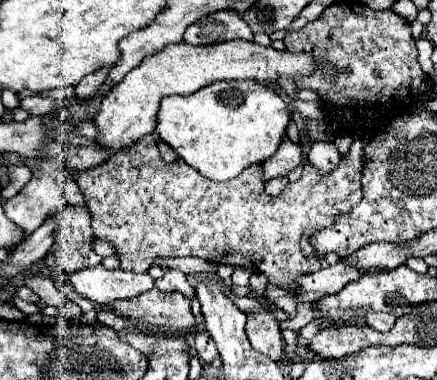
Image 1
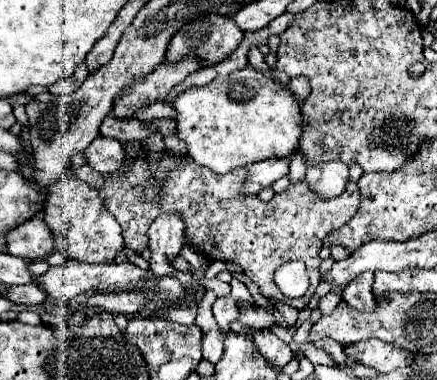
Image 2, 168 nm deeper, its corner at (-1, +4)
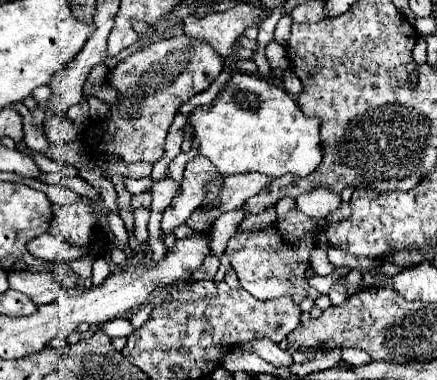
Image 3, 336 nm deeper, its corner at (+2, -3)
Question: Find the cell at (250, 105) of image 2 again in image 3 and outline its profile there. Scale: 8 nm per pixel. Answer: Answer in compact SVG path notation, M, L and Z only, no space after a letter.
M235 72L219 96L205 106L195 108L189 114L191 138L197 140L197 154L209 158L221 176L261 172L269 178L279 178L287 172L295 176L309 176L321 164L321 138L319 138L319 120L307 118L293 96L289 96L281 86L269 82L263 76Z

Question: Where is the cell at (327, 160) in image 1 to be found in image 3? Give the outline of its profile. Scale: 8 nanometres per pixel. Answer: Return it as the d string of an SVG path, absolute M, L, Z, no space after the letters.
M313 188L297 196L297 208L313 220L325 218L331 210L337 210L339 204L341 196L337 192L329 192L329 188Z

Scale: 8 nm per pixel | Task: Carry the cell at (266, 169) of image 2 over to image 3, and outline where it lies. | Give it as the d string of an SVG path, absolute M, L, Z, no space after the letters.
M257 172L227 176L225 184L223 184L223 190L221 190L221 200L219 200L221 212L241 208L245 200L253 198L269 182L271 182L269 176L261 176Z

